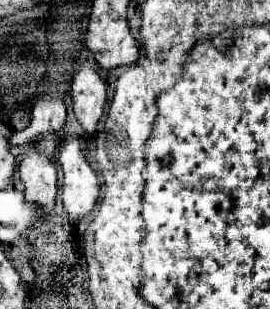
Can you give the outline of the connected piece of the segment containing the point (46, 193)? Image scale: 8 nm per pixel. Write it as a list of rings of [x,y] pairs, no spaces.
[[[31,151],[19,165],[19,173],[25,185],[25,199],[43,209],[43,217],[53,211],[57,195],[57,171],[45,155]]]

